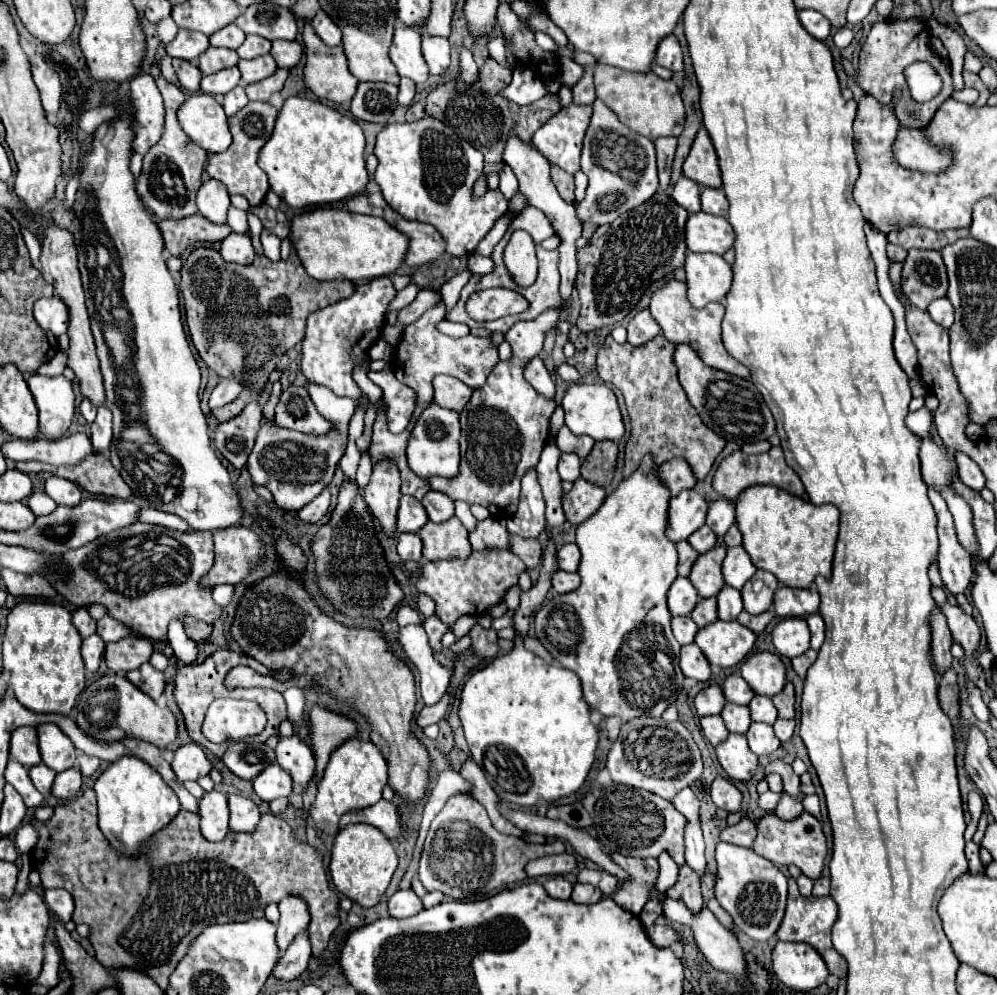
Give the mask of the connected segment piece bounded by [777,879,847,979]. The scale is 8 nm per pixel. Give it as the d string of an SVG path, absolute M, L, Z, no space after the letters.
M789 879L787 911L785 911L785 917L783 917L781 927L777 931L777 937L781 941L801 941L801 943L809 943L823 957L823 961L827 963L829 973L835 975L835 977L839 977L839 979L843 979L843 977L847 977L847 963L835 951L835 947L831 945L831 929L833 929L833 923L835 921L837 921L837 905L835 905L835 901L829 895L827 897L803 897L799 893L799 889L797 889L797 883L793 879Z

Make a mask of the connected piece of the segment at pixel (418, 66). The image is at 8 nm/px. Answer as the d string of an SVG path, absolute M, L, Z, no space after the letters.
M397 25L389 57L401 77L409 77L415 83L423 83L429 77L427 63L421 55L421 33L417 29Z

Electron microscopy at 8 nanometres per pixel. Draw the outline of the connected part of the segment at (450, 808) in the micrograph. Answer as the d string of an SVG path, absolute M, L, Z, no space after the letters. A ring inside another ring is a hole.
M455 793L447 799L445 807L431 821L421 851L419 879L427 891L441 891L453 899L461 901L487 899L505 889L505 885L525 881L527 879L525 865L535 857L549 855L549 851L565 853L563 841L557 839L553 843L527 843L521 837L501 835L491 825L485 807L481 807L477 799L469 799L469 793ZM511 847L515 847L521 853L517 863L505 863L503 853Z

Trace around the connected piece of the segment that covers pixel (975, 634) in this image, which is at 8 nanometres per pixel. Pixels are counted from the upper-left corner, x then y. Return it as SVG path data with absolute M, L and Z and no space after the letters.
M932 586L931 594L935 603L937 603L937 607L947 617L947 625L951 629L953 641L963 647L967 659L977 657L979 641L981 641L981 629L975 623L975 619L971 615L965 615L958 606L947 603L947 595L945 595L943 588Z

